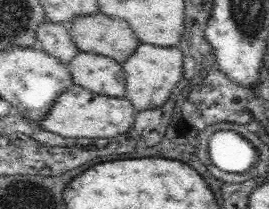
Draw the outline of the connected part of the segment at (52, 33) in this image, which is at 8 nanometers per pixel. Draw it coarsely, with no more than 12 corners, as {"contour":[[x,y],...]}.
{"contour":[[68,25],[37,27],[39,48],[69,64],[79,52]]}

